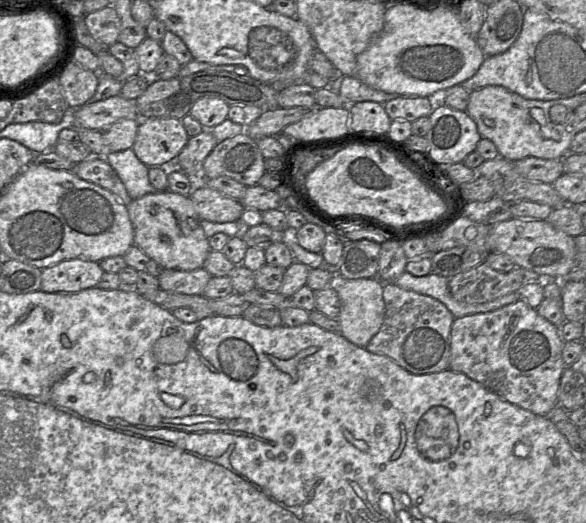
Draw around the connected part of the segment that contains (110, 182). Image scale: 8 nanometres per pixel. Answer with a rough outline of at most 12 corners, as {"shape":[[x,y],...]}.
{"shape":[[104,157],[74,164],[76,176],[108,189],[127,206],[132,199]]}

